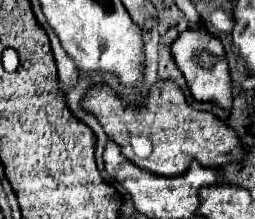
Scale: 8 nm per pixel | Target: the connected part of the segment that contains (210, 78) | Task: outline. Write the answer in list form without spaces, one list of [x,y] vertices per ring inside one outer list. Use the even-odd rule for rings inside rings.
[[[201,27],[185,29],[173,41],[171,55],[173,55],[175,65],[183,73],[183,77],[187,81],[187,87],[189,87],[195,101],[211,101],[211,103],[217,103],[225,109],[231,107],[231,103],[233,103],[233,93],[231,93],[233,85],[231,85],[231,77],[229,77],[229,67],[225,63],[225,51],[223,51],[223,45],[221,45],[219,39],[215,39],[213,35],[209,35]]]

